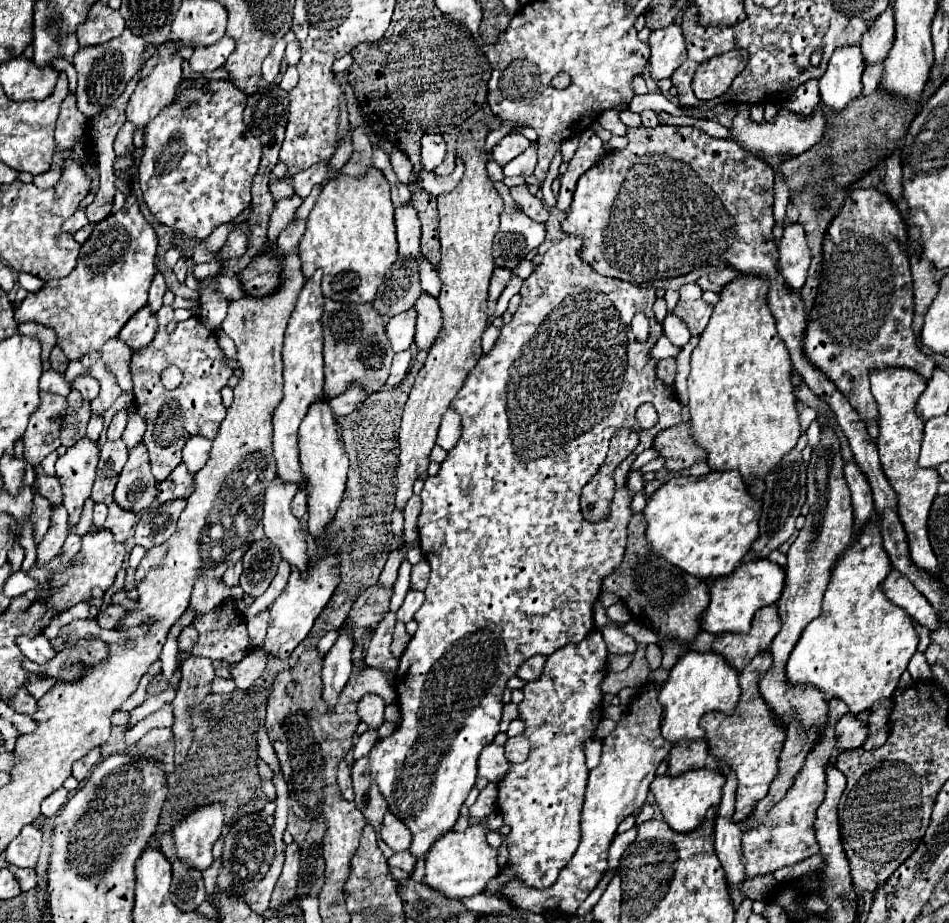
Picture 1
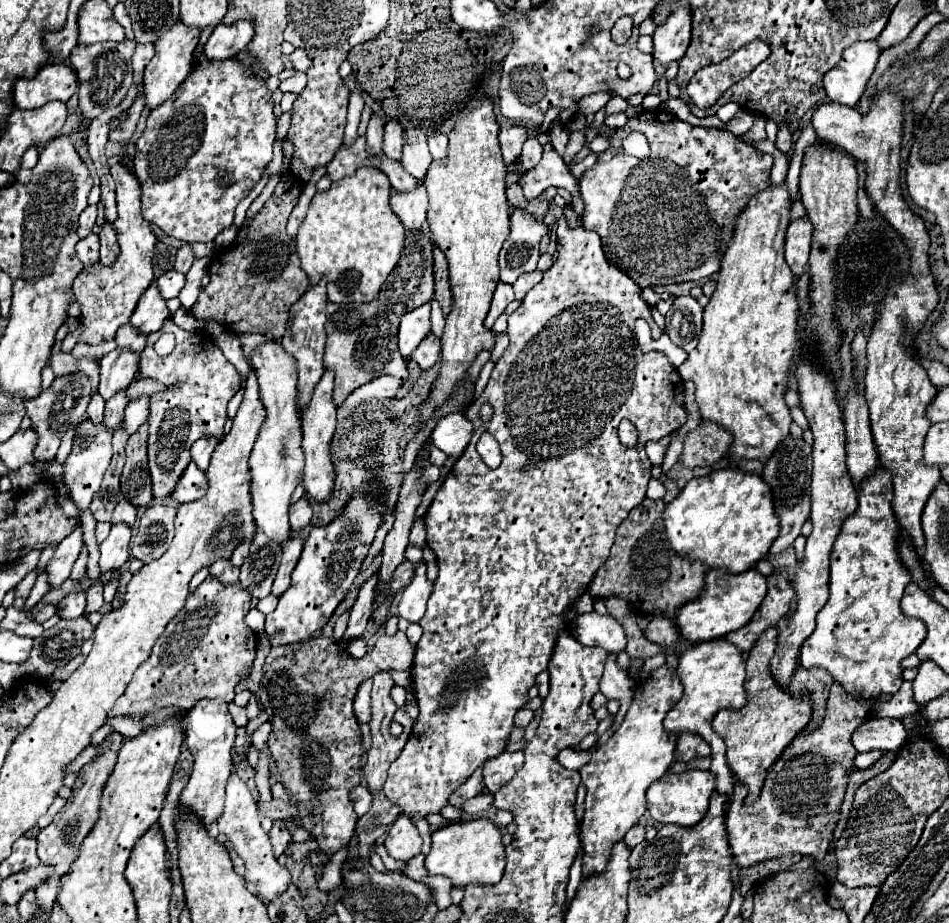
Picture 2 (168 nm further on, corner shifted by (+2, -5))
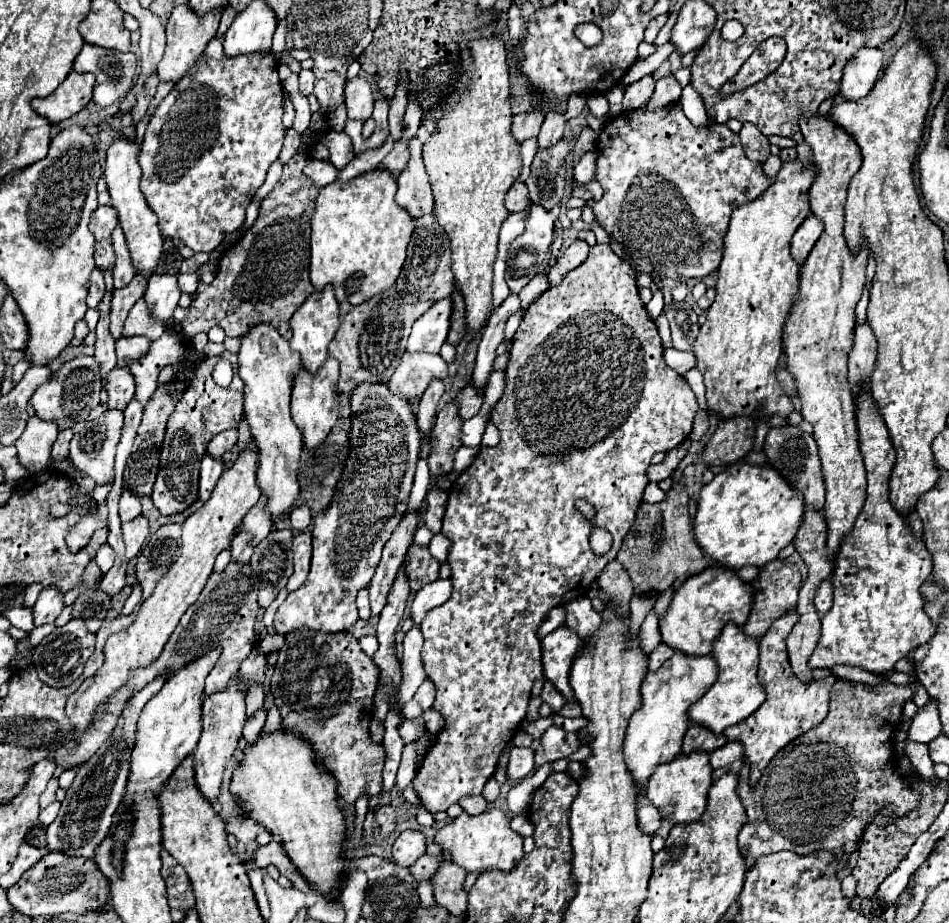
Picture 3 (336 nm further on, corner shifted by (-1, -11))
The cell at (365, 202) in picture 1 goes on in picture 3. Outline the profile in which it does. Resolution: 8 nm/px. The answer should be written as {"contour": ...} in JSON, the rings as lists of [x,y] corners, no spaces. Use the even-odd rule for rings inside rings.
{"contour":[[[373,169],[367,173],[357,175],[355,179],[347,183],[331,183],[323,187],[315,199],[315,213],[311,217],[311,283],[319,291],[327,283],[335,287],[335,297],[339,303],[347,301],[351,305],[359,305],[363,301],[369,301],[377,293],[383,293],[389,289],[405,263],[405,251],[413,233],[413,219],[405,209],[401,209],[395,203],[395,191],[397,183],[395,177],[387,169]]]}

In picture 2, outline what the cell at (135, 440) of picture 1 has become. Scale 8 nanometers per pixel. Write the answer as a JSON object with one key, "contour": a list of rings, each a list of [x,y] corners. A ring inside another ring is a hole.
{"contour":[[[138,397],[138,399],[130,399],[128,407],[126,407],[126,433],[134,433],[146,419],[148,419],[148,411],[150,409],[150,399],[148,397]]]}

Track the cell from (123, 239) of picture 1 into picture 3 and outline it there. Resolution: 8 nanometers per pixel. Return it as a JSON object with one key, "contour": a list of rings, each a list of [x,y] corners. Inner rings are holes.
{"contour":[[[125,137],[115,139],[111,143],[111,147],[107,149],[107,163],[105,163],[103,175],[105,175],[107,187],[109,187],[111,205],[119,213],[119,223],[121,223],[123,233],[125,233],[125,241],[129,247],[131,263],[135,267],[135,275],[149,279],[157,267],[157,261],[159,261],[163,237],[161,237],[159,227],[157,227],[157,217],[151,211],[151,207],[147,205],[147,199],[143,199],[143,193],[139,189],[139,179],[141,179],[141,167],[137,163],[139,149],[141,147],[137,143],[129,143]]]}

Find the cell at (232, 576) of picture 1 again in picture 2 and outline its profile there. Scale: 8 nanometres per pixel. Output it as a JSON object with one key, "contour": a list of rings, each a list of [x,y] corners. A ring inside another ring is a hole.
{"contour":[[[246,539],[246,541],[242,541],[242,543],[236,545],[236,549],[234,549],[234,553],[232,553],[232,563],[234,563],[236,567],[242,567],[242,561],[244,561],[246,555],[248,555],[248,547],[250,547],[250,539]]]}

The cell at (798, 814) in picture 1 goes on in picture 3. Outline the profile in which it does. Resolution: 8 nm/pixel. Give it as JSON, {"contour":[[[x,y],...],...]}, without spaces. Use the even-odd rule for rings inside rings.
{"contour":[[[839,679],[831,689],[827,717],[811,731],[793,739],[773,757],[765,767],[757,787],[749,785],[749,767],[747,763],[743,765],[737,795],[743,801],[747,823],[739,831],[739,851],[747,865],[753,865],[759,857],[777,851],[809,855],[823,849],[829,851],[835,859],[841,859],[845,853],[857,849],[863,831],[877,811],[883,811],[889,817],[899,817],[917,807],[919,795],[903,787],[903,777],[895,771],[897,755],[891,743],[891,735],[899,729],[903,703],[909,701],[911,695],[913,691],[909,687],[899,687],[895,683],[869,687],[863,683],[849,683]]]}

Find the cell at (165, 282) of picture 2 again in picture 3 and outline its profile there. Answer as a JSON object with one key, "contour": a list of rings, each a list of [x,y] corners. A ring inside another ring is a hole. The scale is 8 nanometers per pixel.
{"contour":[[[181,273],[181,275],[177,277],[177,283],[179,283],[181,293],[189,293],[189,295],[193,295],[193,293],[197,291],[199,279],[197,279],[195,273],[191,273],[191,275],[183,275],[183,273]]]}

